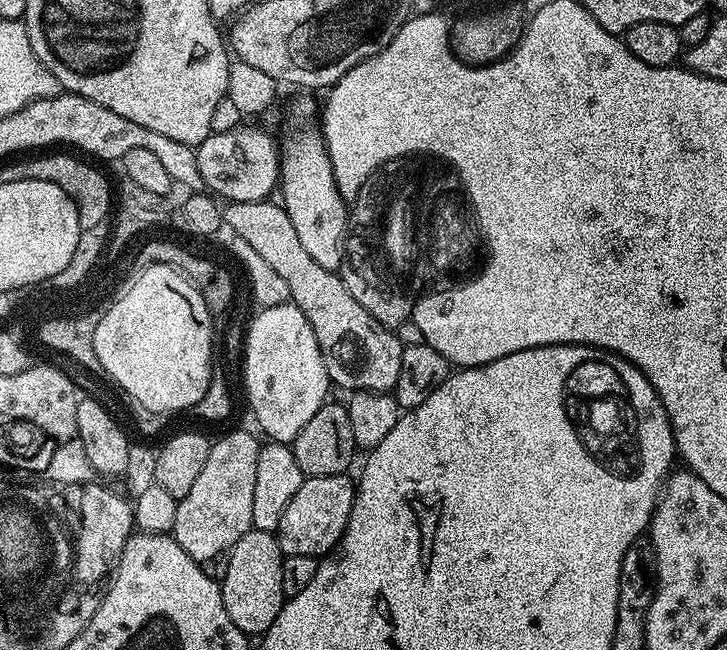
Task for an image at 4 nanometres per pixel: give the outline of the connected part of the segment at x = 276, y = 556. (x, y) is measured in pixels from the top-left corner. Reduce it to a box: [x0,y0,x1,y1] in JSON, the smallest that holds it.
[220,531,285,634]

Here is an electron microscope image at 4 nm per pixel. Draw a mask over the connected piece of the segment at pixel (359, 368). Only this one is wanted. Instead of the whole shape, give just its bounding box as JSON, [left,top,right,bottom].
[223,199,404,392]

